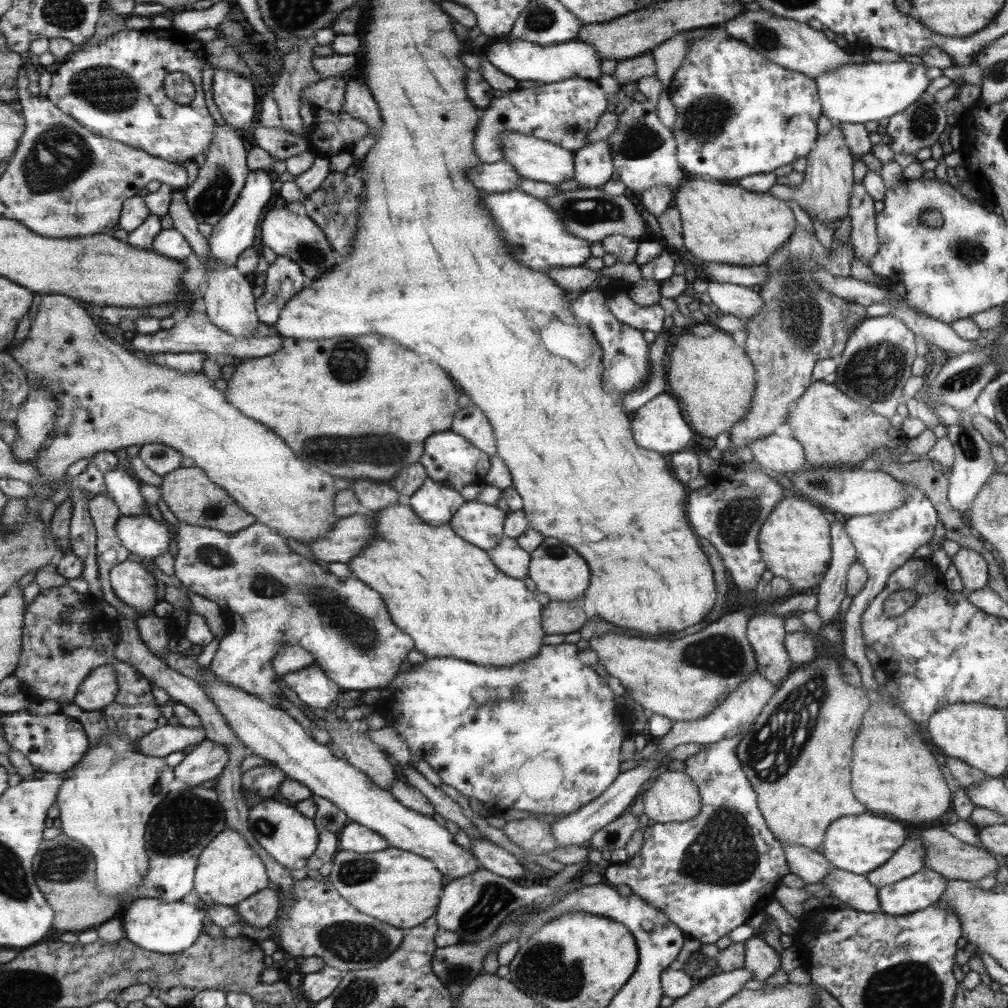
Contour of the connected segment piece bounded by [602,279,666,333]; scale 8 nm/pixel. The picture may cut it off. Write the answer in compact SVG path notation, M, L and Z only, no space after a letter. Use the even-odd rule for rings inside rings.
M615 279L608 286L602 287L602 290L607 296L608 308L614 313L614 315L623 321L625 325L631 325L632 328L640 329L641 331L650 330L650 332L659 333L663 330L665 308L660 306L660 303L656 303L652 306L643 306L635 303L630 297L630 288L632 284L628 282L628 285L622 283L622 279Z

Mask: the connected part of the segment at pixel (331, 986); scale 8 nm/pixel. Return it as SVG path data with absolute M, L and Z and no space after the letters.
M324 965L318 972L302 975L301 991L308 1000L320 1002L336 990L343 973L333 966Z

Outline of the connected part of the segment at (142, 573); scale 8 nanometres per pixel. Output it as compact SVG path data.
M128 558L124 562L117 564L109 574L112 590L116 596L128 604L137 614L137 618L142 618L147 615L147 612L154 612L154 607L160 602L157 599L157 586L155 585L154 578L148 572L144 564L133 558Z

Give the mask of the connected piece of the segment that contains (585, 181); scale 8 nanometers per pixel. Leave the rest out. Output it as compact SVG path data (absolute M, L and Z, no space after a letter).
M592 142L575 152L575 176L580 189L602 188L615 172L615 163L608 142Z

